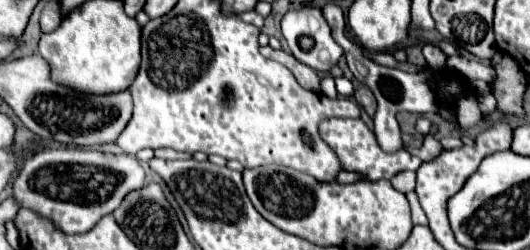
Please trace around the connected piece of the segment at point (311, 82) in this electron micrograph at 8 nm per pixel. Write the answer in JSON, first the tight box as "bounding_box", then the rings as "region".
{"bounding_box":[260,46,320,92],"region":[[[270,46],[260,48],[260,52],[262,52],[262,56],[266,56],[266,58],[270,58],[270,60],[280,62],[282,66],[286,66],[286,68],[294,74],[296,82],[298,82],[302,88],[312,90],[312,92],[318,92],[318,90],[320,90],[320,76],[318,76],[312,68],[304,66],[302,62],[296,62],[296,58],[292,58],[292,54],[286,54],[286,52],[282,52],[282,50],[272,50]]]}

